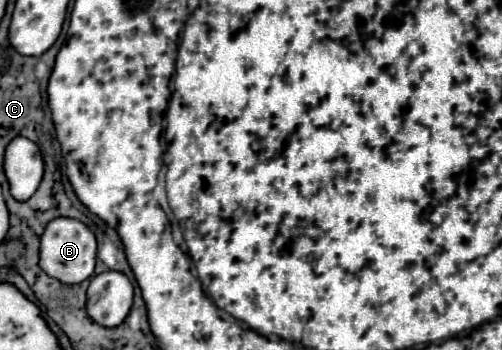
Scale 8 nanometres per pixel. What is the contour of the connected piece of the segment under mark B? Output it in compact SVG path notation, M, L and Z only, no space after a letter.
M60 217L48 223L46 233L42 235L40 243L40 269L50 275L52 279L58 279L60 283L74 285L86 281L94 273L96 265L96 237L94 233L78 219Z

